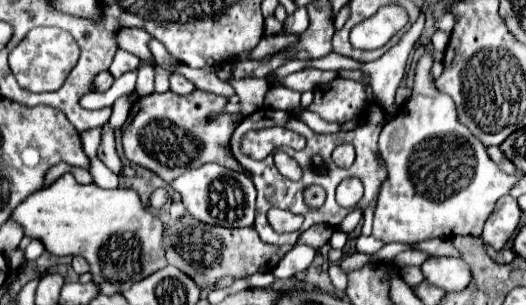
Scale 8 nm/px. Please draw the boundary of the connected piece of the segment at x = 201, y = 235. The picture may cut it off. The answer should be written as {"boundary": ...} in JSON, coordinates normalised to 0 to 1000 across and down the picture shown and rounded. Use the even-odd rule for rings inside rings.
{"boundary":[[[346,708],[342,721],[316,734],[308,807],[316,820],[319,866],[335,872],[350,898],[357,898],[380,944],[407,944],[407,931],[422,905],[479,905],[487,892],[517,892],[536,839],[555,807],[517,807],[498,793],[487,774],[483,748],[422,748],[395,741],[376,728],[365,708]]]}

